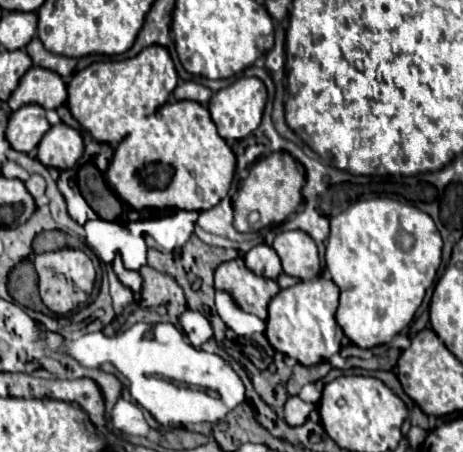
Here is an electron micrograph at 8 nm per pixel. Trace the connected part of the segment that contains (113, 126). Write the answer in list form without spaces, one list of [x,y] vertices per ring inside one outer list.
[[[150,45],[132,59],[96,61],[74,73],[68,83],[66,105],[72,117],[90,133],[94,141],[118,145],[126,137],[128,119],[138,109],[146,109],[146,113],[150,113],[162,107],[170,99],[176,83],[178,75],[170,53],[160,45]]]

